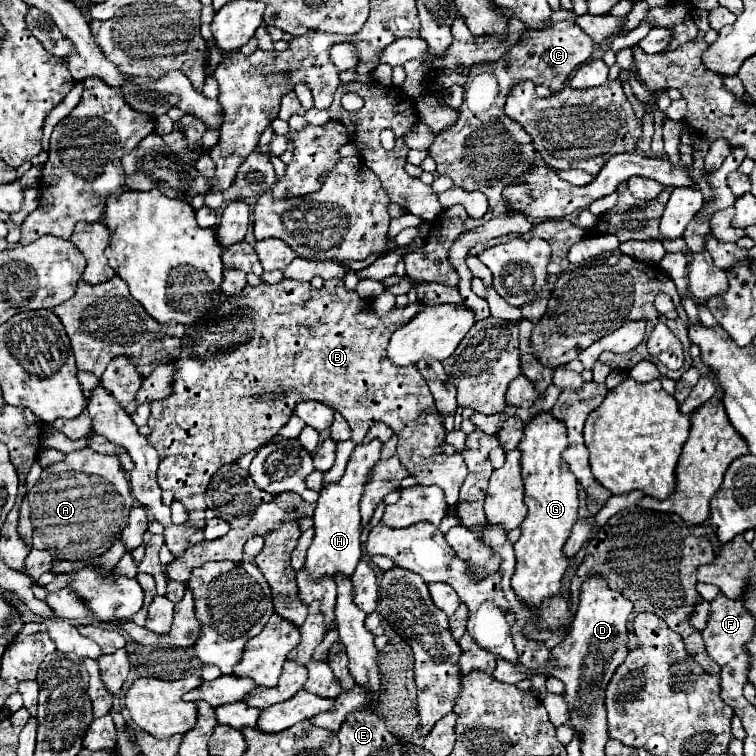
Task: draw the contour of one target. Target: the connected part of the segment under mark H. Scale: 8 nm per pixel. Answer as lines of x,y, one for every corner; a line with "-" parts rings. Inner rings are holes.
372,440
370,444
360,444
354,448
352,456
348,458
348,466
340,482
328,484
320,492
320,500
314,512
314,542
308,548
304,570
310,574
312,580
322,576
334,578
336,574
350,578
360,562
362,546
360,546
360,510
358,502
366,488
366,480
370,478
370,468
380,458
380,440

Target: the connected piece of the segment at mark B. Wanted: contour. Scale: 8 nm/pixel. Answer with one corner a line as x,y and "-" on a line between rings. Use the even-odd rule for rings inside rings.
332,278
332,280
326,280
322,288
312,288
308,282
296,282
296,280
280,280
278,284
270,286
270,284
260,284
260,286
250,286
246,284
244,290
238,294
238,296
228,296
216,310
212,310
212,314
204,314
204,318
192,322
190,326
186,326
186,334
182,338
182,356
174,362
174,376
172,376
172,394
168,400
160,400
160,402
152,402
150,404
150,420
148,420
148,426
152,430
148,442
156,448
158,456
160,456
160,468
158,468
158,484
164,488
164,490
172,490
174,492
174,500
182,502
186,512
188,512
188,520
186,524
192,526
192,528
204,528
206,526
206,520
202,514
194,514
194,512
200,512
200,510
206,510
206,502
204,502
204,494
206,494
206,488
208,488
208,482
212,478
212,474
224,466
224,464
230,464
230,462
236,462
240,456
248,454
250,450
256,450
260,448
262,444
266,444
272,436
278,434
278,430
290,420
290,416
294,414
294,408
304,402
304,400
316,400
316,402
322,402
330,408
334,408
336,412
340,412
350,428
352,428
352,440
358,444
364,440
366,432
372,428
374,422
384,422
388,424
394,434
398,436
398,458
402,462
402,466
408,470
410,476
420,476
420,484
422,486
440,486
444,490
444,498
446,498
446,504
448,506
456,506
458,502
458,492
460,492
460,486
464,484
466,480
466,474
468,474
468,468
466,468
466,462
462,460
462,456
458,453
453,455
442,454
440,452
440,446
446,442
446,430
444,430
444,424
440,420
440,414
434,406
434,398
424,382
424,378
420,378
420,372
416,370
416,366
396,366
388,360
386,356
386,348
388,348
388,340
392,336
392,332
398,328
398,326
404,326
404,322
410,322
416,314
420,314
420,302
414,302
414,304
408,304
404,308
392,308
384,318
376,316
374,314
374,308
372,308
372,300
368,298
360,298
354,290
346,290
344,286
344,280
342,278
-
226,340
242,340
242,344
234,344
234,346
226,346
228,342
-
214,344
220,344
220,346
226,346
226,350
214,350

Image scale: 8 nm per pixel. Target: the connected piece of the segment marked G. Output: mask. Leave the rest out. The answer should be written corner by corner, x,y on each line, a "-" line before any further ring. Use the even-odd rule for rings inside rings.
550,412
534,416
524,426
524,436
518,444
528,516
520,524
520,540
514,544
516,572
512,576
512,588
534,610
538,610
542,598
550,598
562,590
562,576
568,568
568,558
562,554
562,548
578,518
578,480
562,460
566,448
566,426

